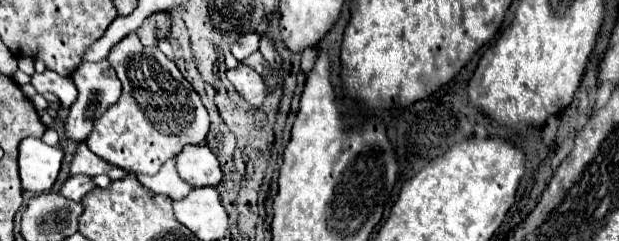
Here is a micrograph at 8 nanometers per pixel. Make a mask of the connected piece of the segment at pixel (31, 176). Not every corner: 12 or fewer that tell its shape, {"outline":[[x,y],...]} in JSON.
{"outline":[[27,137],[19,145],[25,191],[53,187],[63,149]]}

